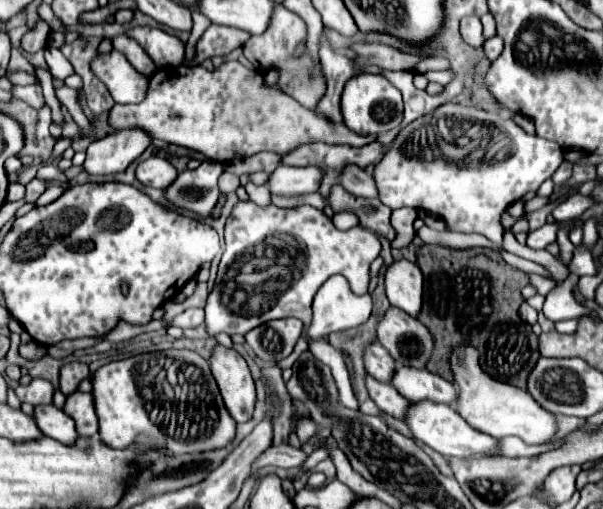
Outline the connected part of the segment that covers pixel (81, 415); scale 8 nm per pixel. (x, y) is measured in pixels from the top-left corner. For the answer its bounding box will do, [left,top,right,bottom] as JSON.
[65,392,99,438]

